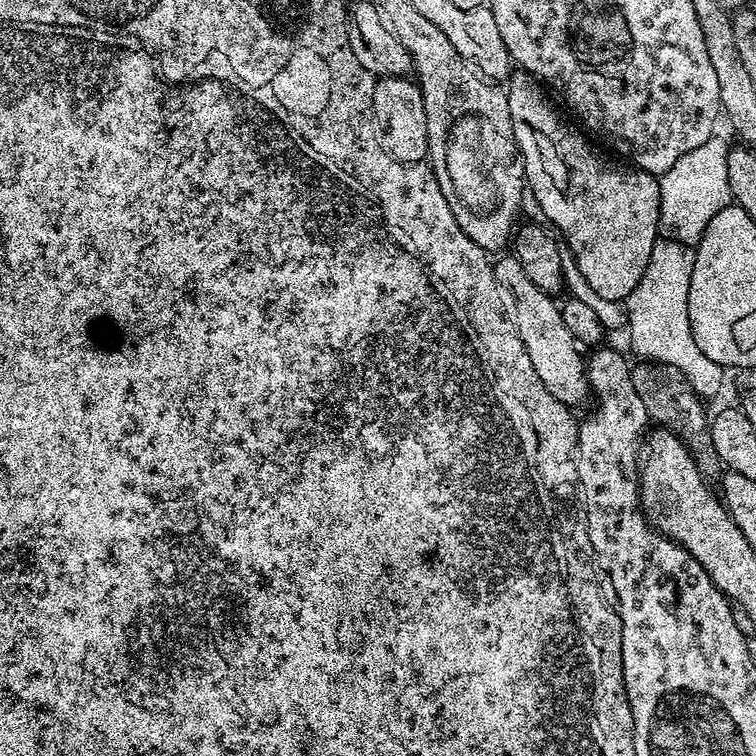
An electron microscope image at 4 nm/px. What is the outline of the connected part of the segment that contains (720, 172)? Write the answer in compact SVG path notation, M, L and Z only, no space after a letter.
M713 134L709 140L702 142L698 150L690 150L690 154L682 154L670 170L666 170L664 175L659 177L660 181L660 231L659 235L666 240L691 244L693 246L700 243L702 234L706 226L710 226L710 218L718 214L726 205L733 203L730 194L730 182L726 174L726 158L728 157L729 141L726 142L720 134Z

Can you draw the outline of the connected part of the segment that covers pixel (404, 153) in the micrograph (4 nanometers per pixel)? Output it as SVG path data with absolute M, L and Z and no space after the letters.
M402 76L377 79L370 111L379 132L378 139L383 151L387 152L390 158L403 164L419 164L427 157L426 106L419 83L415 79Z

